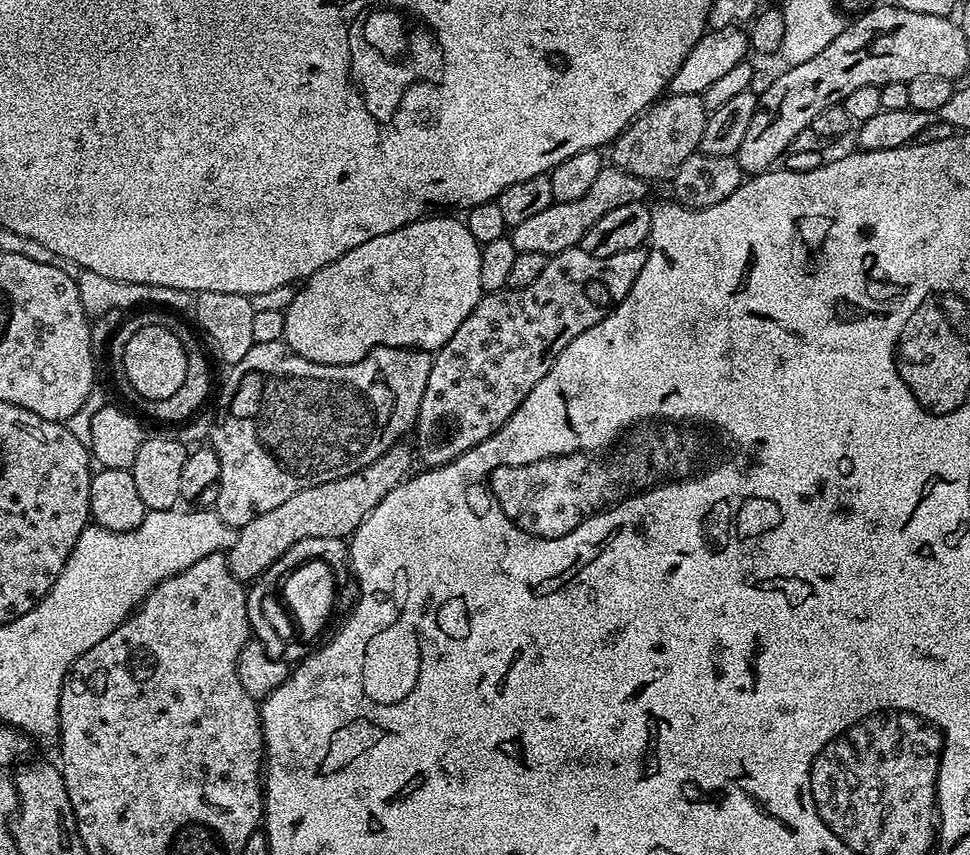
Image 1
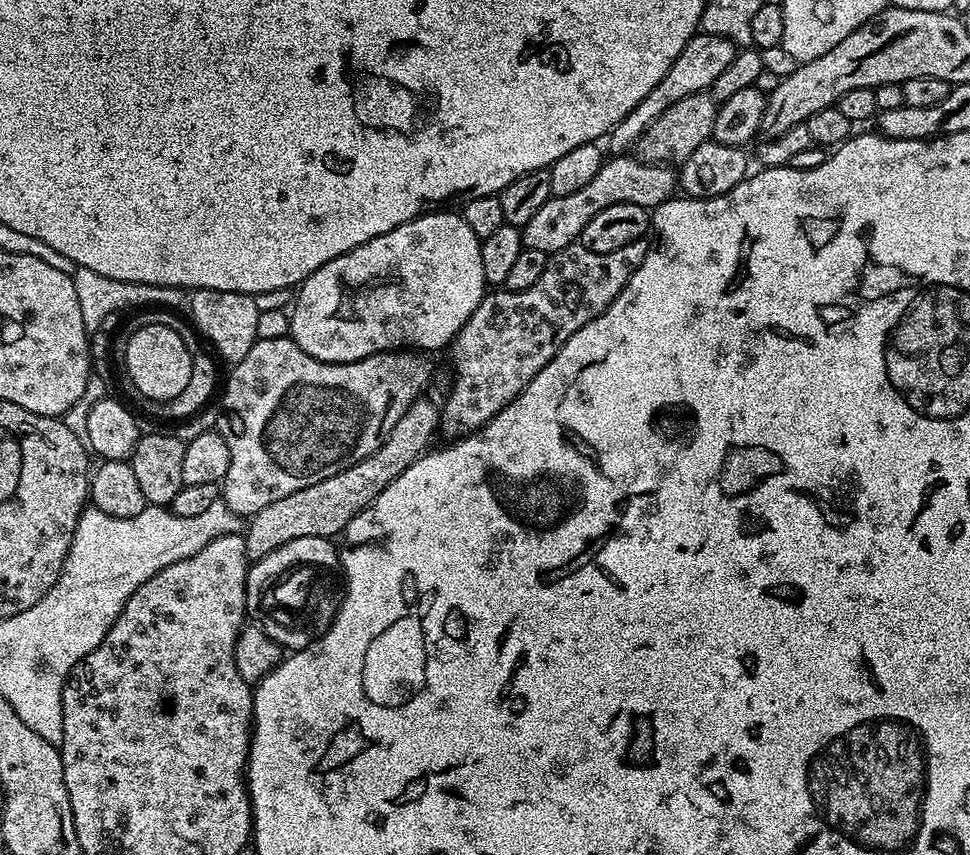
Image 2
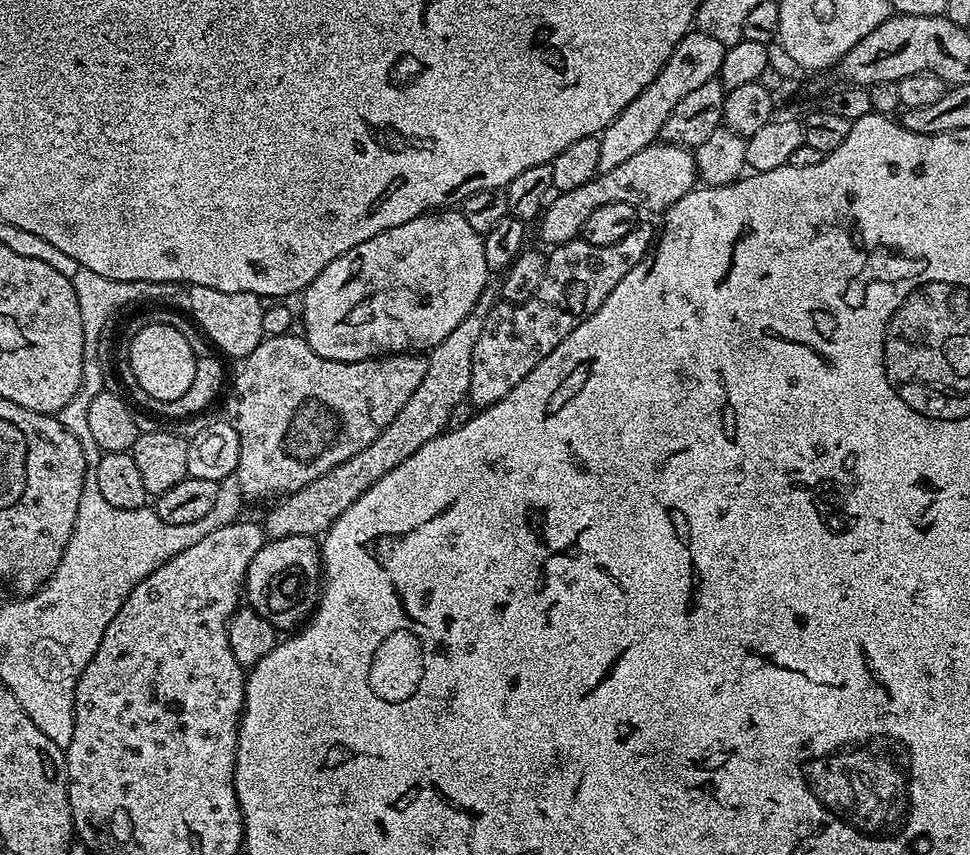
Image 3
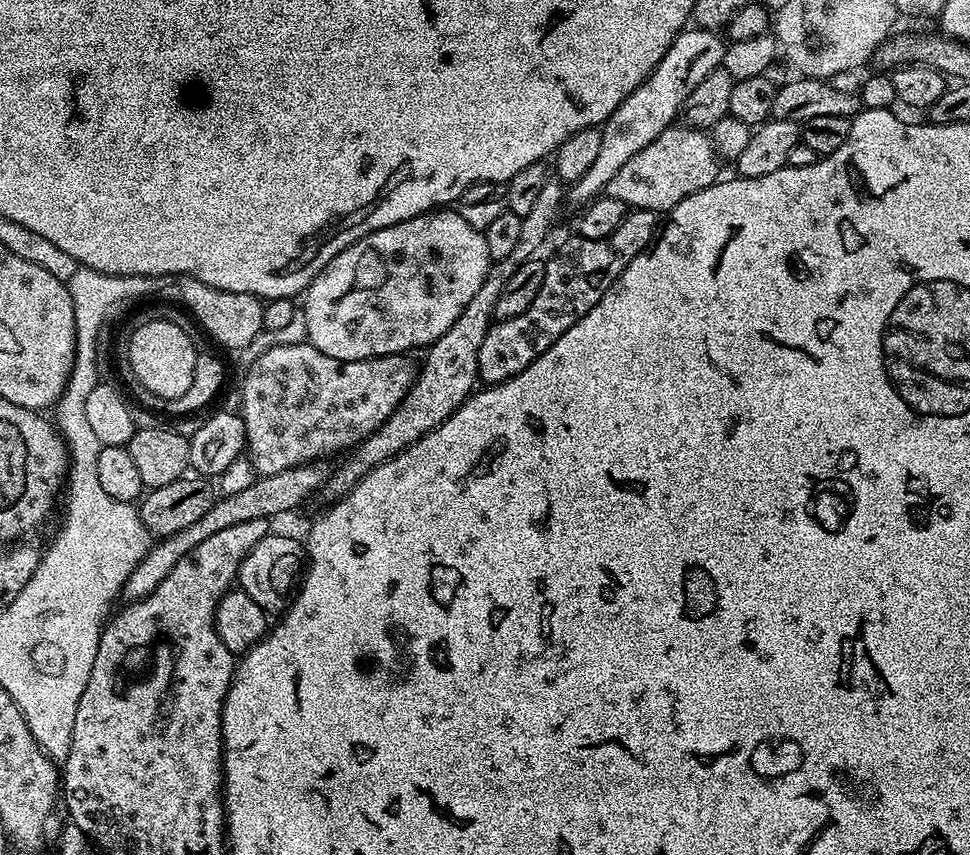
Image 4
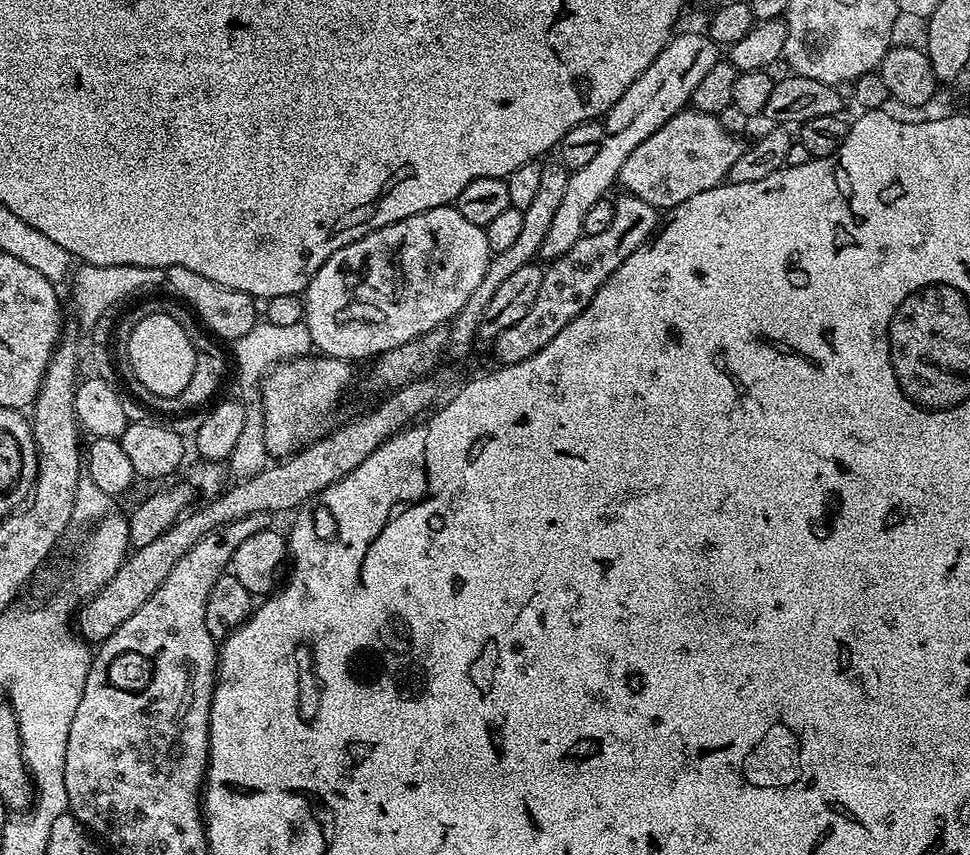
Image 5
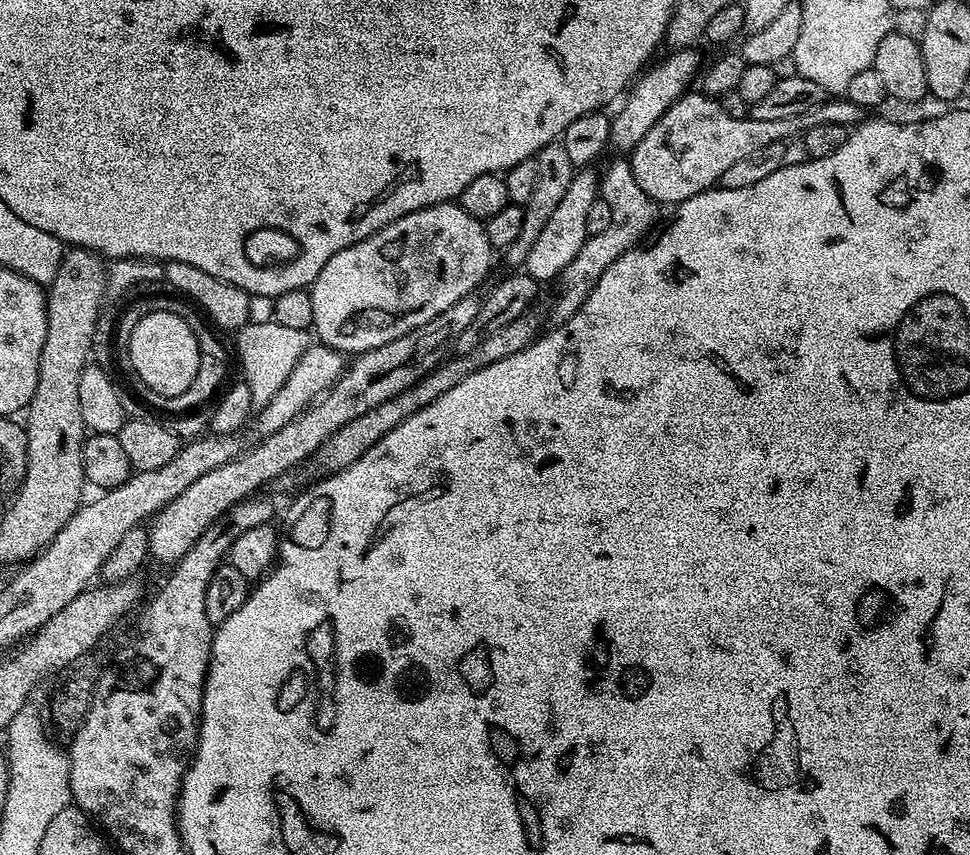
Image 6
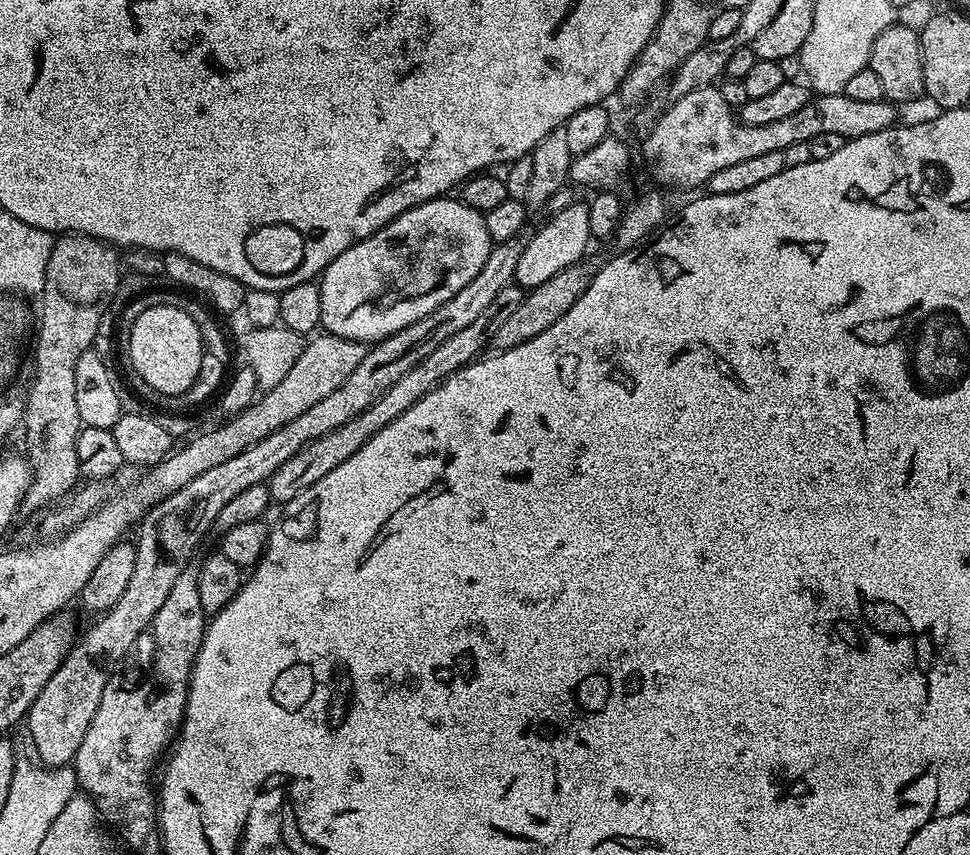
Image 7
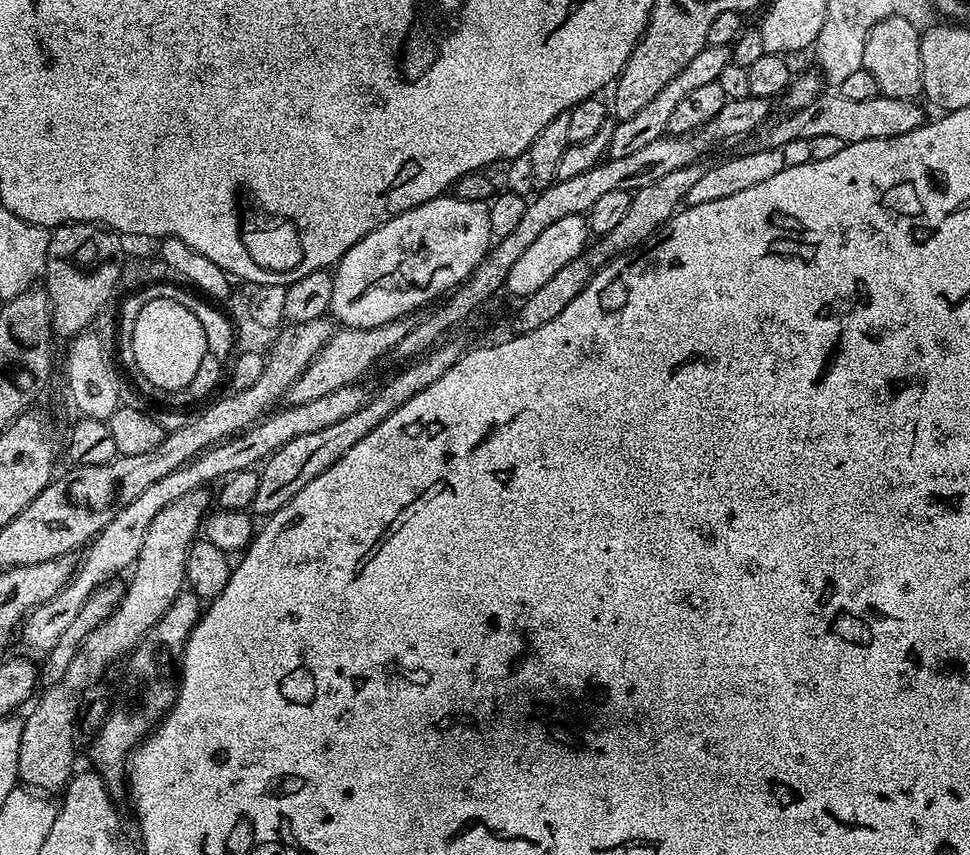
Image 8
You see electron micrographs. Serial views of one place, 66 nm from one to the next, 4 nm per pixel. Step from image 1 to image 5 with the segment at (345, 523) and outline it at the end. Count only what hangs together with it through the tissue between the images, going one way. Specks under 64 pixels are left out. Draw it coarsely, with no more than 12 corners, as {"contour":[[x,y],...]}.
{"contour":[[542,163],[522,231],[507,250],[491,253],[486,275],[450,322],[460,356],[477,339],[480,316],[498,286],[540,255],[570,171]]}

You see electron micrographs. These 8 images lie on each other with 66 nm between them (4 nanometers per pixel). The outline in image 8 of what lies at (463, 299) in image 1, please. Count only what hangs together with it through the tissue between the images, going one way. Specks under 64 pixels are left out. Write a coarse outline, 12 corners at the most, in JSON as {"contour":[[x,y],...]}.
{"contour":[[445,194],[379,224],[332,272],[331,315],[373,328],[463,284],[485,201]]}

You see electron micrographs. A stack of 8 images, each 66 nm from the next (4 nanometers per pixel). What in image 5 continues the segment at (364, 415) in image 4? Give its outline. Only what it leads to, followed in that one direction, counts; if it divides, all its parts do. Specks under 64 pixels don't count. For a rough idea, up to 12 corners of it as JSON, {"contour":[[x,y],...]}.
{"contour":[[300,356],[260,386],[269,457],[333,431],[349,361]]}

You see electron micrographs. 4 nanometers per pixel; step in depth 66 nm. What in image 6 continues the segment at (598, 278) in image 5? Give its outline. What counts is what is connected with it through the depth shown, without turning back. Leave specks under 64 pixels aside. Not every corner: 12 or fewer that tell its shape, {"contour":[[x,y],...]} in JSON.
{"contour":[[631,163],[598,176],[610,227],[589,236],[558,277],[551,323],[567,322],[598,278],[658,223]]}

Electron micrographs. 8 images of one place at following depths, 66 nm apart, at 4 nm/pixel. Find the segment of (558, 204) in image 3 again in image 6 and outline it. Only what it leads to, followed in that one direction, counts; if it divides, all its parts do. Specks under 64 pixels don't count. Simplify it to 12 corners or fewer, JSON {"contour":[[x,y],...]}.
{"contour":[[692,90],[632,149],[657,205],[717,187],[727,168],[812,126],[855,126],[825,99],[794,118],[734,118]]}

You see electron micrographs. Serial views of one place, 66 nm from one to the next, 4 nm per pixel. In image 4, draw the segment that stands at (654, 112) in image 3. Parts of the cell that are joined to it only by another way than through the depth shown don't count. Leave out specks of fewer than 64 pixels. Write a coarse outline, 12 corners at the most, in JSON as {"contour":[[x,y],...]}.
{"contour":[[697,26],[600,128],[598,159],[566,196],[583,206],[673,127],[726,44]]}

